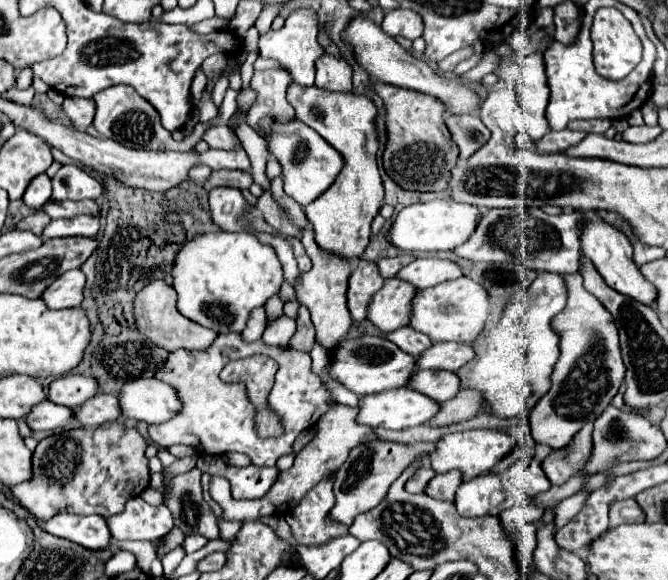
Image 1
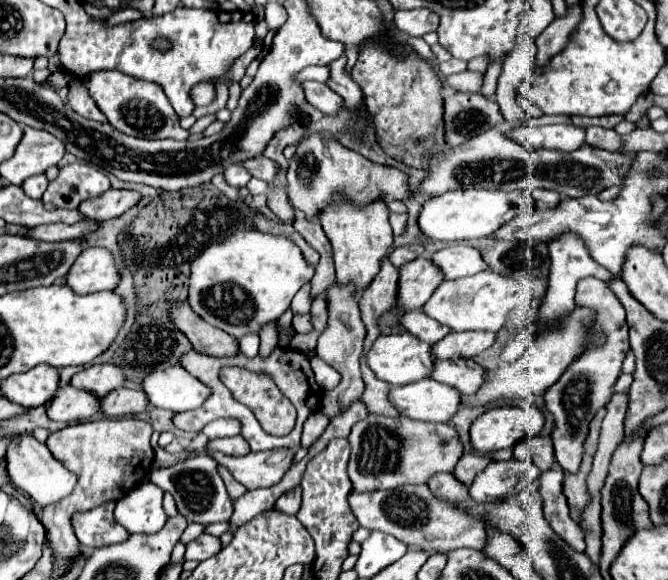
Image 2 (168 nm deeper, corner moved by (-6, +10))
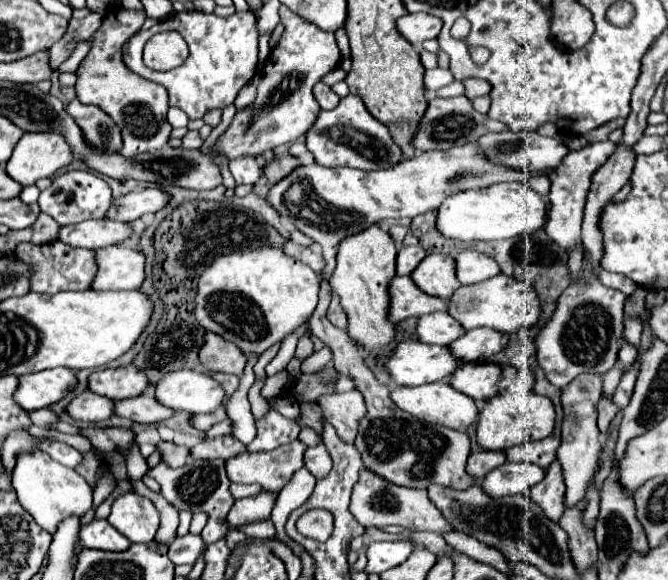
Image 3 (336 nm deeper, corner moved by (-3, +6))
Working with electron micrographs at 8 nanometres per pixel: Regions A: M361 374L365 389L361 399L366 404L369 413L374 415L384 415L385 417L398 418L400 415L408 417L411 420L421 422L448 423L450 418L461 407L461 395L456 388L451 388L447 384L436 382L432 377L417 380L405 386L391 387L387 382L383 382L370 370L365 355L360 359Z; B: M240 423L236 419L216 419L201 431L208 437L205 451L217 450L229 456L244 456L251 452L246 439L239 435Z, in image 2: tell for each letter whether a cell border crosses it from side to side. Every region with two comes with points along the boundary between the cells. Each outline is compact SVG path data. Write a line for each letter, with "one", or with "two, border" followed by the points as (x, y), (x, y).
A: two, border (391, 387), (387, 394), (387, 400), (400, 414)
B: two, border (238, 435), (219, 437), (209, 441)

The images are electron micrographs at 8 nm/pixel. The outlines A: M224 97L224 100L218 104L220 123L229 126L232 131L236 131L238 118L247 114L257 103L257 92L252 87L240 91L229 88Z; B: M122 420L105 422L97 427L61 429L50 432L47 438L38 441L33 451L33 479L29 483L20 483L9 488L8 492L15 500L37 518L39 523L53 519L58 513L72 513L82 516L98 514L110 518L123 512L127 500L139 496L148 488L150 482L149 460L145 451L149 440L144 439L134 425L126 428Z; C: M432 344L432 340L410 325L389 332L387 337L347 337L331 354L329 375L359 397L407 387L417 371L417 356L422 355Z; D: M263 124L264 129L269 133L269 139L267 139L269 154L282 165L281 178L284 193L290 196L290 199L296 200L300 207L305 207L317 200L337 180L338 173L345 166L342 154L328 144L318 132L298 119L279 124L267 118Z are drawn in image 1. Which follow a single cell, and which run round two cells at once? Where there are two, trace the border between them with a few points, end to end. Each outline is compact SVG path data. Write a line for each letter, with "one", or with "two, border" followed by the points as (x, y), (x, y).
A: two, border (240, 91), (235, 98), (235, 111), (228, 119), (227, 124)
B: one
C: two, border (387, 336), (402, 350), (416, 357)
D: one

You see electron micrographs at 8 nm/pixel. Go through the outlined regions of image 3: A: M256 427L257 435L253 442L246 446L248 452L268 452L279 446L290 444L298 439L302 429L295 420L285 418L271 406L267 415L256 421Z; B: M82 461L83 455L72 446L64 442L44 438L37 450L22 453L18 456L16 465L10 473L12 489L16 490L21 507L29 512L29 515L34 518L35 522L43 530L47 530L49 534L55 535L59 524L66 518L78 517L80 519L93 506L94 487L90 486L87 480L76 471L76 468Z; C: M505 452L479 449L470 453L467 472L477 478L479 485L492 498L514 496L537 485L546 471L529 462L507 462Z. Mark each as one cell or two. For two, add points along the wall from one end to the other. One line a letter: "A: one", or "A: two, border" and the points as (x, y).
A: one
B: two, border (38, 449), (47, 452), (60, 463), (75, 469)
C: two, border (505, 460), (500, 465), (494, 467), (479, 482)

